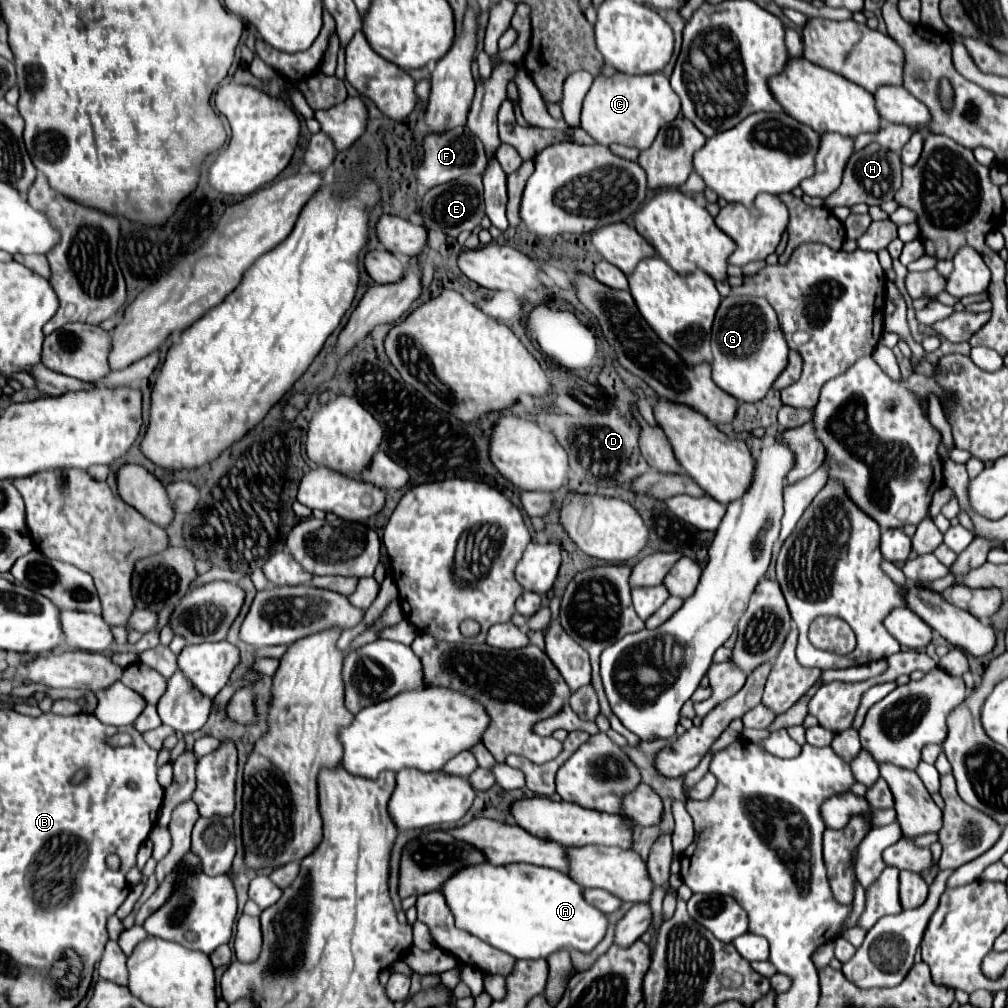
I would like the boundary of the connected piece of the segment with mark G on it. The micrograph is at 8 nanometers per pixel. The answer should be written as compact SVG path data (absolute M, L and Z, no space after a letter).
M722 298L712 326L712 380L742 402L758 402L766 396L788 362L788 344L778 326L774 308L764 298Z

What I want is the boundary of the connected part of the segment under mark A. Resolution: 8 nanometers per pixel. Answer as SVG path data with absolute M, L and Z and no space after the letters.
M476 864L454 874L442 894L456 918L456 926L486 944L526 960L548 958L558 950L590 952L608 930L608 916L584 900L582 886L568 874L530 864Z

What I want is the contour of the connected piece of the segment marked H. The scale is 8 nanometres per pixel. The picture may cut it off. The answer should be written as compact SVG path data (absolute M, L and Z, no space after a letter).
M876 142L868 144L866 148L862 148L860 152L854 152L844 168L844 178L838 190L834 190L834 194L830 194L824 204L832 210L836 206L854 206L854 204L882 204L884 196L886 200L892 200L896 190L900 188L900 170L902 170L902 162L900 156L896 152L884 150L882 146L878 146Z

